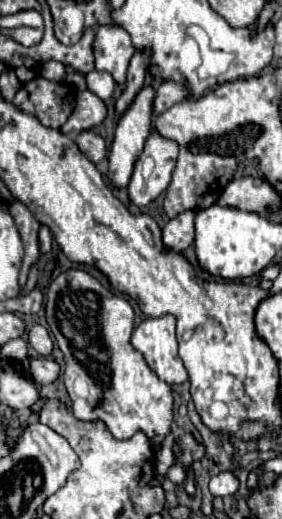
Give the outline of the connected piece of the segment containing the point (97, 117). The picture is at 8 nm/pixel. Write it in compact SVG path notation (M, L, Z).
M83 91L75 97L75 111L69 117L69 121L61 127L63 133L71 133L71 131L89 131L97 125L101 125L107 117L107 107L105 103L95 97L91 91Z

